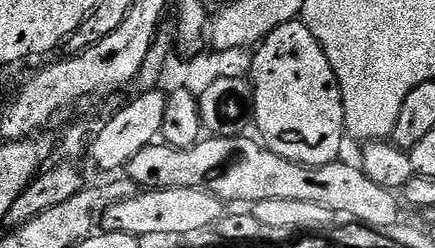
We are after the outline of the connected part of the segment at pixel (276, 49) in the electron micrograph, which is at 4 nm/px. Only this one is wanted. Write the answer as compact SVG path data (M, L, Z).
M304 20L288 21L283 23L283 27L275 27L271 35L267 35L260 45L256 46L253 57L253 77L251 84L253 87L253 121L261 134L260 140L264 142L273 152L283 155L283 159L291 159L300 165L330 165L332 161L338 160L342 156L341 144L347 141L347 115L343 111L343 95L341 94L341 80L335 75L333 65L327 63L324 44L319 40L316 33L312 33L308 24Z

